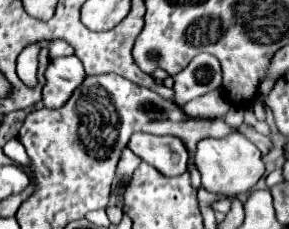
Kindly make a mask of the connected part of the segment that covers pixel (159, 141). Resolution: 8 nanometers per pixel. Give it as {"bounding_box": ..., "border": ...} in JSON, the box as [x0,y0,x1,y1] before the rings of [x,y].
{"bounding_box":[128,134,188,176],"border":[[[134,134],[128,146],[136,156],[166,176],[180,176],[188,170],[188,150],[176,136]]]}

